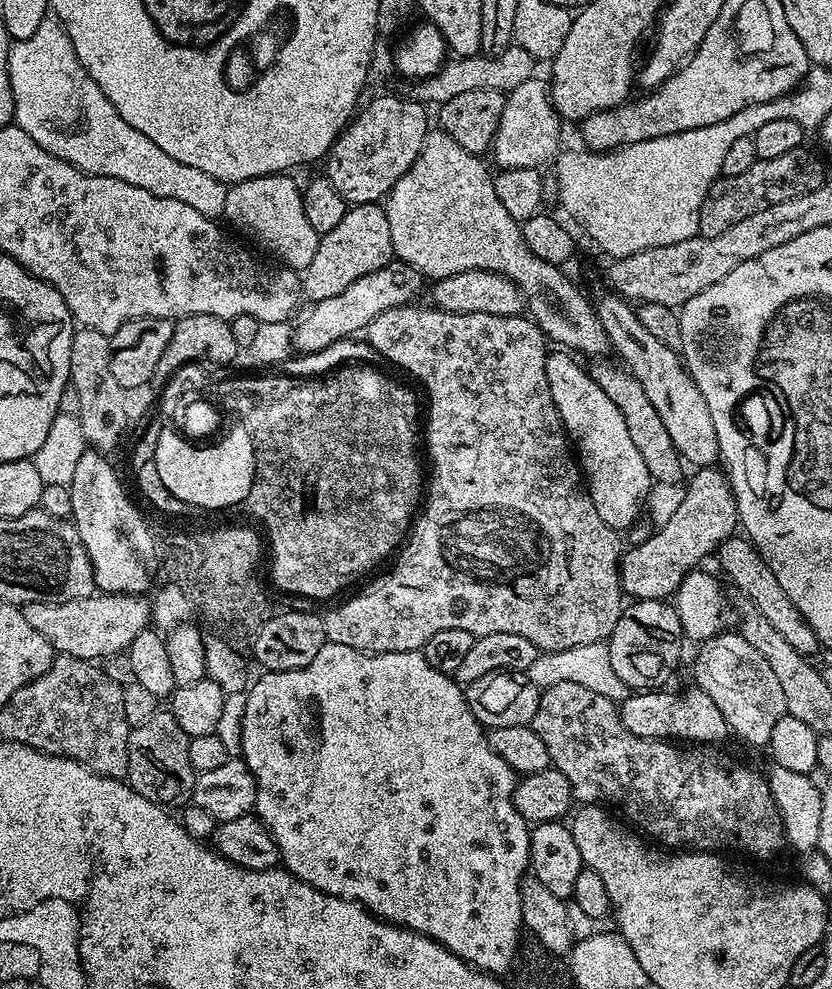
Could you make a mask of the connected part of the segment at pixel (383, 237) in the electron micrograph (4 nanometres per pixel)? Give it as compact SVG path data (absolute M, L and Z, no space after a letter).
M379 203L349 207L342 222L317 239L314 258L310 258L310 266L302 269L303 295L307 299L309 296L312 302L334 298L334 294L342 294L350 282L358 282L362 274L374 274L374 270L388 267L393 259L390 222L384 208Z

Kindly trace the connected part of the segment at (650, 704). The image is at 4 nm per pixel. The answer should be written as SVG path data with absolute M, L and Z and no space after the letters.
M691 686L692 688L688 688L685 692L664 692L668 690L642 690L639 691L637 694L632 695L630 698L626 698L622 701L619 705L620 709L620 720L626 726L628 730L632 734L638 734L639 736L651 736L653 738L675 738L677 741L680 742L695 742L697 745L700 746L712 746L715 745L717 742L724 742L720 740L729 739L730 733L728 730L728 723L724 721L722 718L722 710L718 710L718 706L714 706L714 698L710 698L710 694L706 694L702 691L699 686Z

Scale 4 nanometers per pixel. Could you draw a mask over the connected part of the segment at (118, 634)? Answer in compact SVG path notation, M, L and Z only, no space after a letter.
M93 594L61 604L30 602L23 609L26 622L50 642L53 653L96 662L99 656L127 653L130 642L149 627L150 604L144 598L140 594Z

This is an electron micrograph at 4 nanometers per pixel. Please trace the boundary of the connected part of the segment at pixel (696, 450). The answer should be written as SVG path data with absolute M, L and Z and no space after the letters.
M607 294L595 303L596 314L608 335L611 349L621 356L626 368L638 382L642 384L646 397L666 426L666 432L676 451L690 465L704 470L720 460L718 434L714 430L714 418L710 418L710 406L706 406L706 398L692 381L692 375L684 366L679 353L654 338L650 331L642 326L637 316L637 309L631 303L615 294Z

